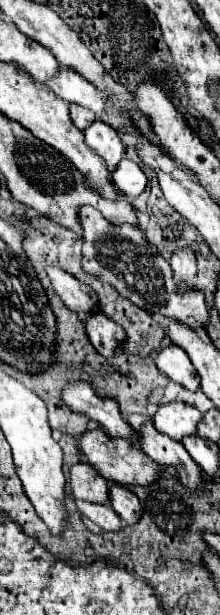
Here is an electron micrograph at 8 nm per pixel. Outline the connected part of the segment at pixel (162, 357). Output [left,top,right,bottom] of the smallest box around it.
[155,345,199,391]

